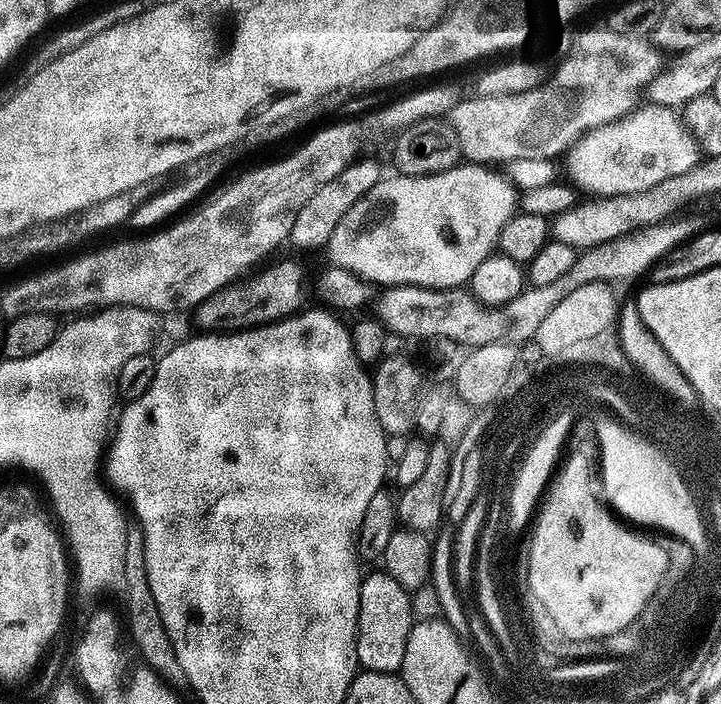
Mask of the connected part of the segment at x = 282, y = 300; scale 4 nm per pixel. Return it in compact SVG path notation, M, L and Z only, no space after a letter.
M280 260L277 264L272 265L266 269L265 272L260 273L254 277L244 289L231 287L226 294L218 295L218 304L215 305L213 310L210 308L208 300L203 301L199 305L199 311L196 318L200 322L204 330L220 330L225 326L231 325L233 329L240 330L253 327L258 324L271 324L273 320L282 320L286 316L291 316L305 307L304 295L310 292L310 282L308 286L308 272L296 260Z

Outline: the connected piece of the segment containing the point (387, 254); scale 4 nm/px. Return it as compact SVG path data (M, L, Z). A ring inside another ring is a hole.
M461 162L456 167L439 172L438 174L430 174L429 176L406 176L403 174L392 174L392 177L382 178L374 186L374 190L370 190L362 198L358 198L358 202L354 202L354 206L350 206L350 210L346 210L346 214L342 214L342 222L338 222L338 226L334 226L334 234L330 234L326 245L326 253L332 258L331 263L338 268L345 268L354 274L358 274L363 280L368 280L371 284L377 286L395 286L398 284L417 284L423 288L459 288L467 285L471 281L474 270L478 270L478 265L485 260L487 256L493 255L497 251L500 243L500 235L502 230L512 216L518 212L518 189L507 175L500 176L495 167L485 166L483 164L474 164L471 162Z

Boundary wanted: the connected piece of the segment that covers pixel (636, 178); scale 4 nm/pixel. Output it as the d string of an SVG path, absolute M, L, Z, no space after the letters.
M653 102L647 103L647 105L646 108L641 107L622 120L616 120L613 124L597 128L594 132L588 132L583 139L568 149L566 161L568 160L570 164L572 174L570 180L577 189L585 188L586 191L594 192L592 194L600 198L638 194L642 190L650 190L654 186L658 186L660 182L666 182L668 178L686 174L701 162L700 143L693 138L692 131L684 123L681 113L675 108L663 108L661 104Z

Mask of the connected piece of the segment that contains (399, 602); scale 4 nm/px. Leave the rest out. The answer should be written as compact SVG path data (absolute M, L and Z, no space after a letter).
M377 570L363 577L360 582L360 609L356 627L356 653L360 659L359 667L369 672L399 673L402 666L402 654L406 654L406 638L414 623L412 600L409 589L403 588L394 578L383 570Z

